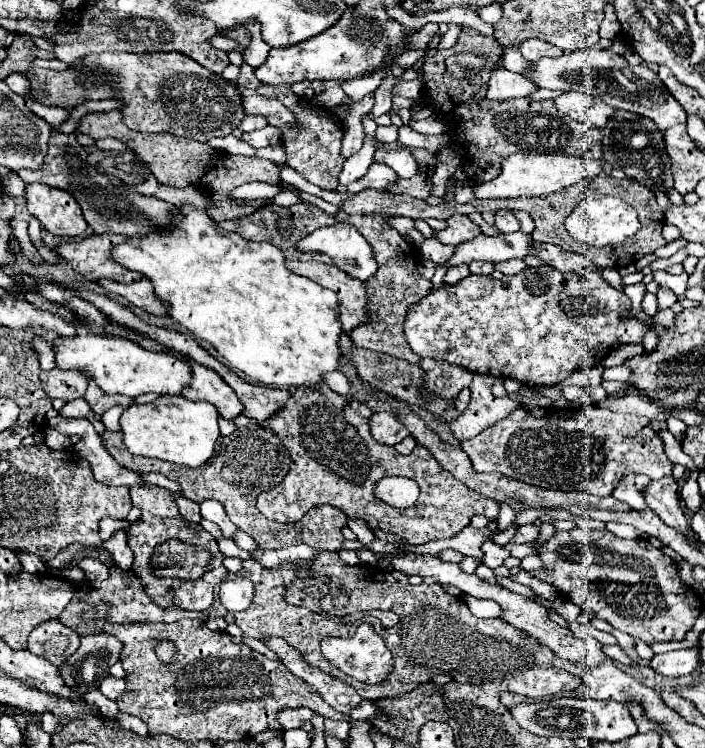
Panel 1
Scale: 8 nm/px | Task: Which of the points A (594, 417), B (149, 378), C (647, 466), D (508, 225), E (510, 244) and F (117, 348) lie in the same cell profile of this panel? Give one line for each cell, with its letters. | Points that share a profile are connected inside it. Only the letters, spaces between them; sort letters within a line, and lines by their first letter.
A C
B F
D
E

